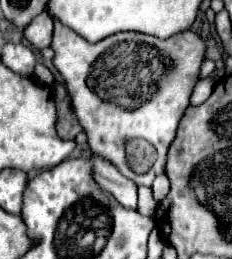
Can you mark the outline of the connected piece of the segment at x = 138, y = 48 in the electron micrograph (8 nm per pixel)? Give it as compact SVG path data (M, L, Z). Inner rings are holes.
M54 20L52 50L52 64L64 78L72 110L86 130L92 154L112 162L132 182L152 186L152 180L164 172L168 148L198 82L206 50L204 40L192 30L178 32L166 40L142 32L118 32L92 44ZM124 138L144 138L156 148L158 158L150 172L134 174L128 168Z

